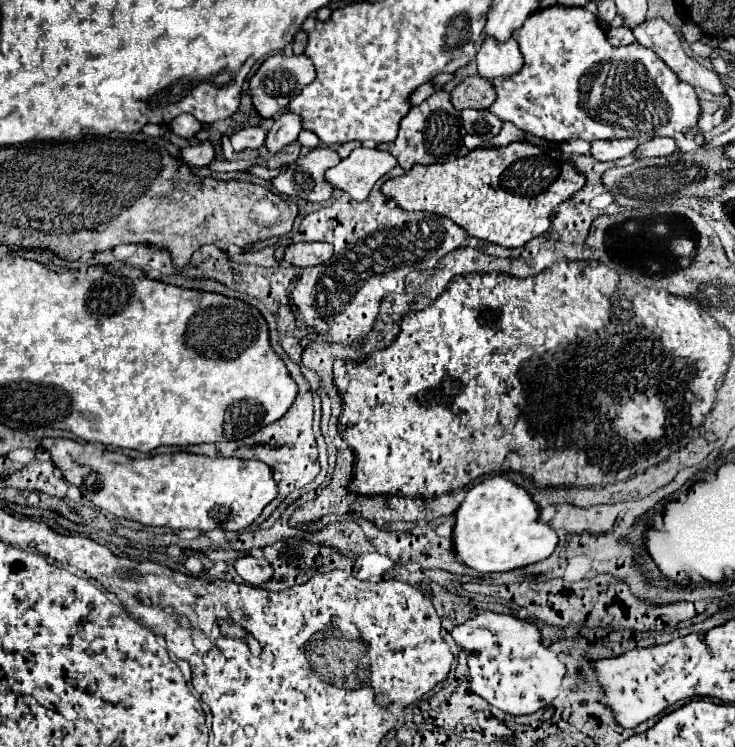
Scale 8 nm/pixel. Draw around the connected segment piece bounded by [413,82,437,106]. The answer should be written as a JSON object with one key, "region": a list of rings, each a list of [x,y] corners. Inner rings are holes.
{"region":[[[429,82],[429,84],[423,84],[421,88],[417,88],[417,92],[413,94],[413,106],[421,104],[423,100],[427,100],[427,98],[429,98],[429,96],[431,96],[435,90],[437,90],[437,88],[435,88],[431,82]]]}

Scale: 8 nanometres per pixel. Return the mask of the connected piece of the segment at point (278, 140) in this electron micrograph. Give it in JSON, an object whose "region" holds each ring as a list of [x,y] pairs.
{"region":[[[283,112],[275,118],[273,126],[267,132],[265,138],[265,148],[275,154],[279,150],[283,150],[287,144],[297,140],[297,134],[301,130],[301,120],[297,120],[297,116],[293,116],[291,112]]]}

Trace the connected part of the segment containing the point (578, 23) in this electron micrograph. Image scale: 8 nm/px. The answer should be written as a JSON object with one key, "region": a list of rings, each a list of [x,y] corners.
{"region":[[[549,6],[533,12],[525,24],[513,32],[519,42],[525,64],[521,72],[513,78],[491,80],[497,88],[497,102],[489,106],[503,122],[513,122],[519,130],[543,138],[547,142],[559,144],[571,138],[581,140],[613,140],[613,138],[633,138],[637,142],[651,140],[655,136],[683,134],[697,126],[701,108],[693,86],[679,80],[679,76],[663,62],[655,52],[641,48],[639,42],[615,48],[607,42],[605,30],[597,18],[585,8]]]}

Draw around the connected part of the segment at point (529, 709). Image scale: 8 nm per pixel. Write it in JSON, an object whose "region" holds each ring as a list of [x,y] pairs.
{"region":[[[481,612],[465,624],[455,626],[453,638],[469,654],[471,690],[491,706],[509,714],[533,714],[549,706],[557,696],[567,668],[541,644],[541,634],[535,624],[509,614]]]}

